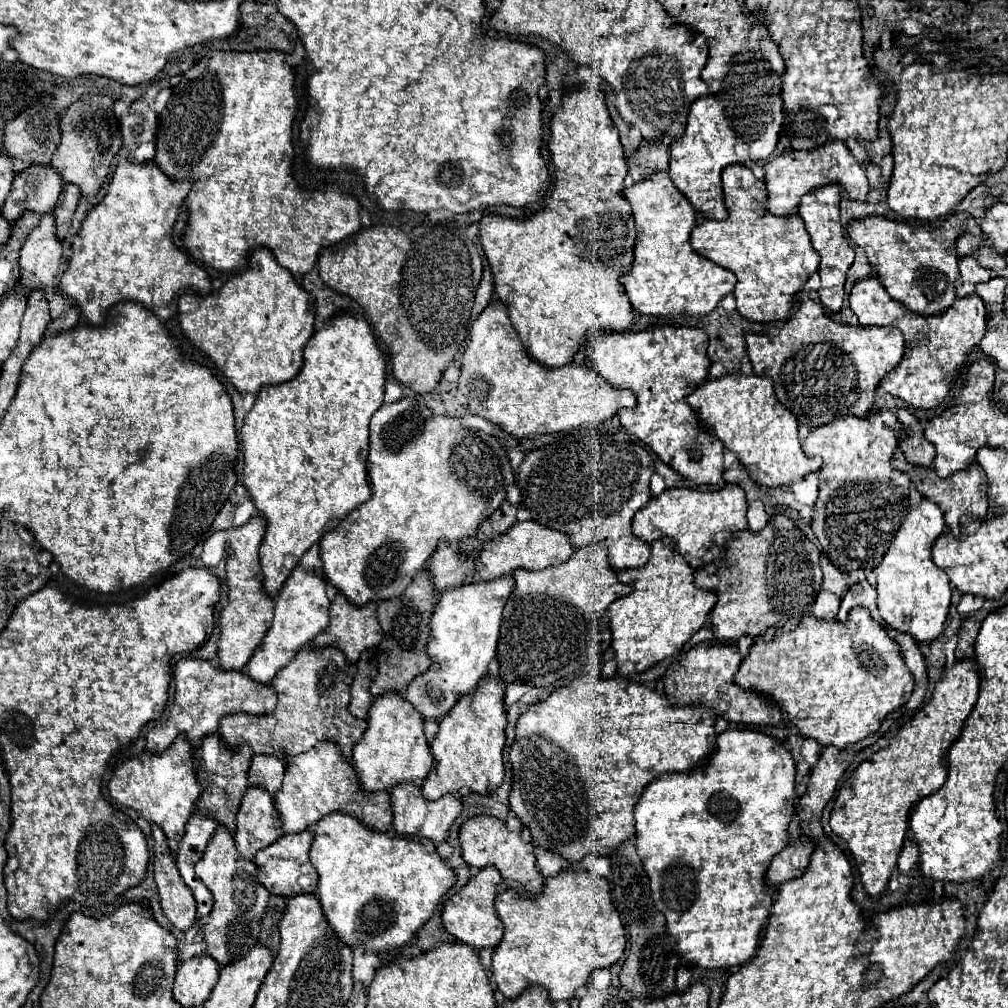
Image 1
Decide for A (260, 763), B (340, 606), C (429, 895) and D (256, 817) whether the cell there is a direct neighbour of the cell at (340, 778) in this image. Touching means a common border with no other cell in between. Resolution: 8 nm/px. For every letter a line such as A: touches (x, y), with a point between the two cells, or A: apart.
A: touches (282, 782)
B: apart
C: touches (355, 819)
D: touches (276, 815)

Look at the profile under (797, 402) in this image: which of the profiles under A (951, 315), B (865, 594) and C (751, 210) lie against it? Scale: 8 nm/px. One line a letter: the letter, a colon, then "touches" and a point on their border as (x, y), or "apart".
A: touches (903, 346)
B: apart
C: touches (791, 312)

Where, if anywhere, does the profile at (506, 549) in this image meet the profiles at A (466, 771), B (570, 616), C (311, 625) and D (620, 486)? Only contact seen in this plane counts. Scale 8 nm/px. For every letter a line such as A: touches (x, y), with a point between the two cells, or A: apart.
A: apart
B: touches (544, 567)
C: apart
D: touches (553, 529)

